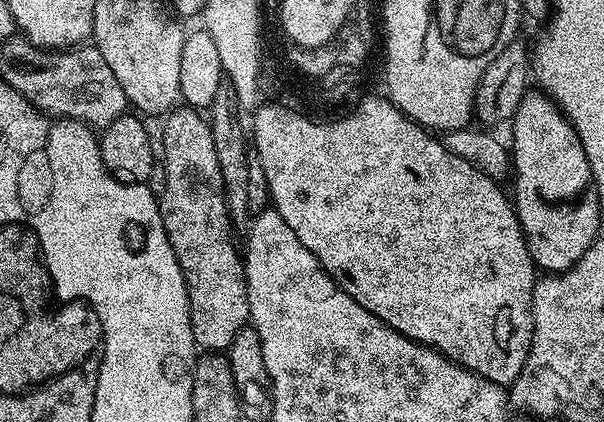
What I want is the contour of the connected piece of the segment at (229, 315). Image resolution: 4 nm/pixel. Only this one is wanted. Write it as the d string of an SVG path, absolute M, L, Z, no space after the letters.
M188 106L174 107L173 111L164 117L165 129L161 132L161 144L159 140L159 152L163 157L165 165L165 188L159 194L159 203L161 205L161 217L167 238L175 250L175 258L183 270L185 279L185 289L189 295L189 313L191 314L191 330L193 331L193 341L205 350L228 350L231 346L231 338L239 334L239 330L250 323L249 318L249 299L247 298L247 286L245 285L245 266L242 253L233 245L233 235L235 229L229 218L227 202L225 201L225 191L223 190L223 174L219 170L219 154L215 154L215 138L211 138L208 119L198 109Z

